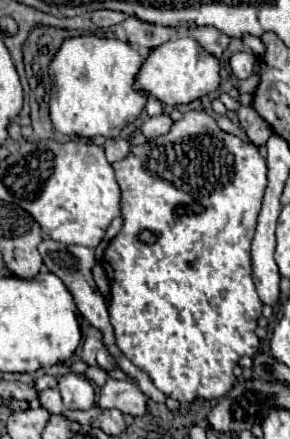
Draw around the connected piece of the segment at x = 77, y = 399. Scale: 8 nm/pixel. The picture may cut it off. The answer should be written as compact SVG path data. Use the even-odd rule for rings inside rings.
M78 374L62 376L58 380L58 390L68 410L88 410L94 406L94 388L84 376Z

